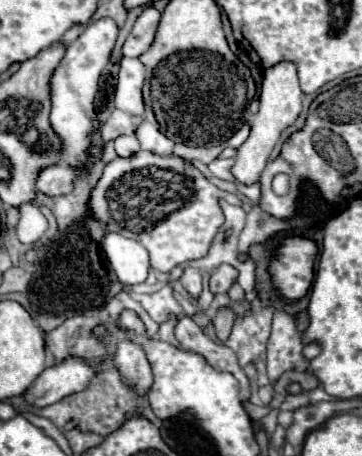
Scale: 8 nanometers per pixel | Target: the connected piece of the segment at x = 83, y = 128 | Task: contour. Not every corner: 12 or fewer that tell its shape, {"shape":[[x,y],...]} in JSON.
{"shape":[[93,20],[51,78],[67,164],[87,160],[93,98],[119,28]]}

